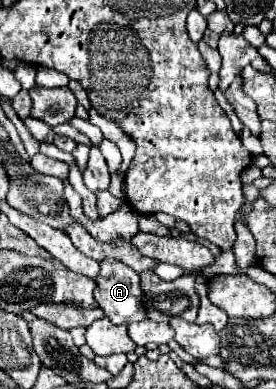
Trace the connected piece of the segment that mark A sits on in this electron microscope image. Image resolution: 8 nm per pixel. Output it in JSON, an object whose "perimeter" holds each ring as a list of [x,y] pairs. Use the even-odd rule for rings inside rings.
{"perimeter":[[[116,259],[102,261],[96,283],[94,299],[114,325],[148,319],[142,305],[140,277],[128,265]]]}

